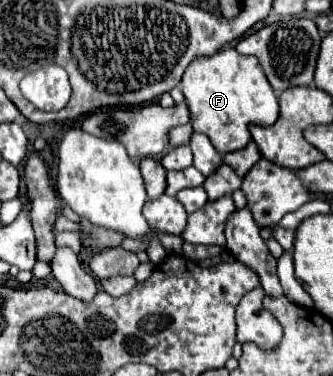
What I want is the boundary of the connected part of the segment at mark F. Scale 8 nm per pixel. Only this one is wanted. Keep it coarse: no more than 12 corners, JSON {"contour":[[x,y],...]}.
{"contour":[[234,48],[194,58],[180,88],[222,156],[270,126],[278,100]]}

